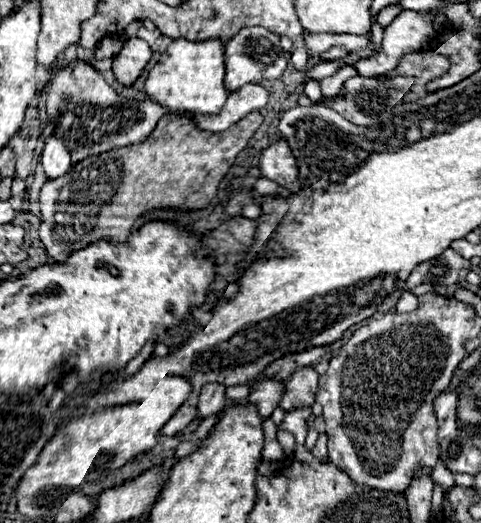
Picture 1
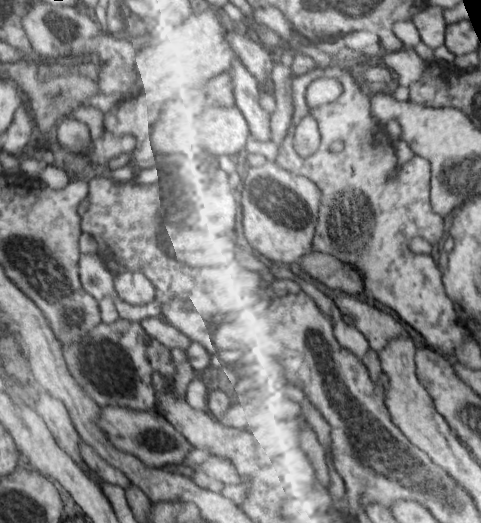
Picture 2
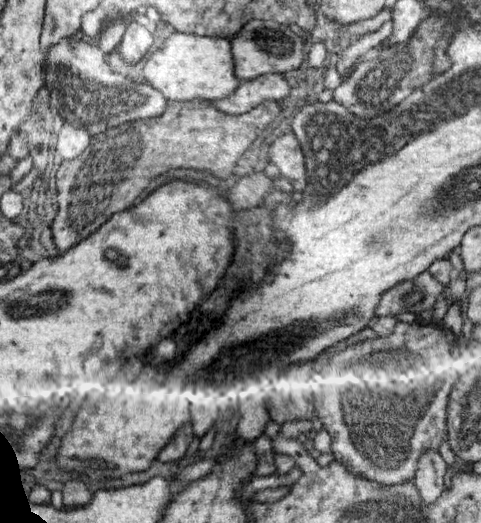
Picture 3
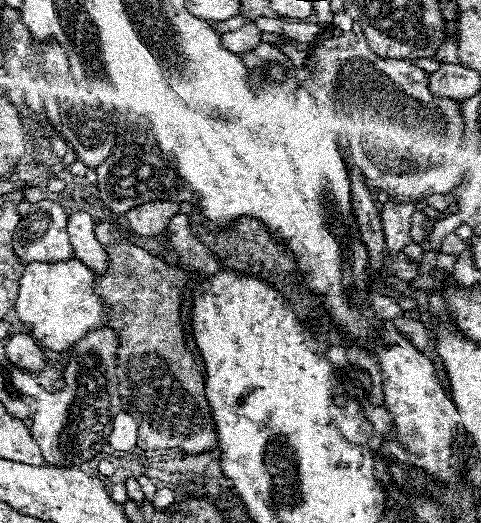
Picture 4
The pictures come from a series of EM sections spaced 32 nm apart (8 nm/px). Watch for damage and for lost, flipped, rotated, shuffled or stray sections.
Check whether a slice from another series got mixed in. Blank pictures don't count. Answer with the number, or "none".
2

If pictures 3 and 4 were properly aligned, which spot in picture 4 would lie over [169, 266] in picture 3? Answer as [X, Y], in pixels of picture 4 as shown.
[264, 346]

